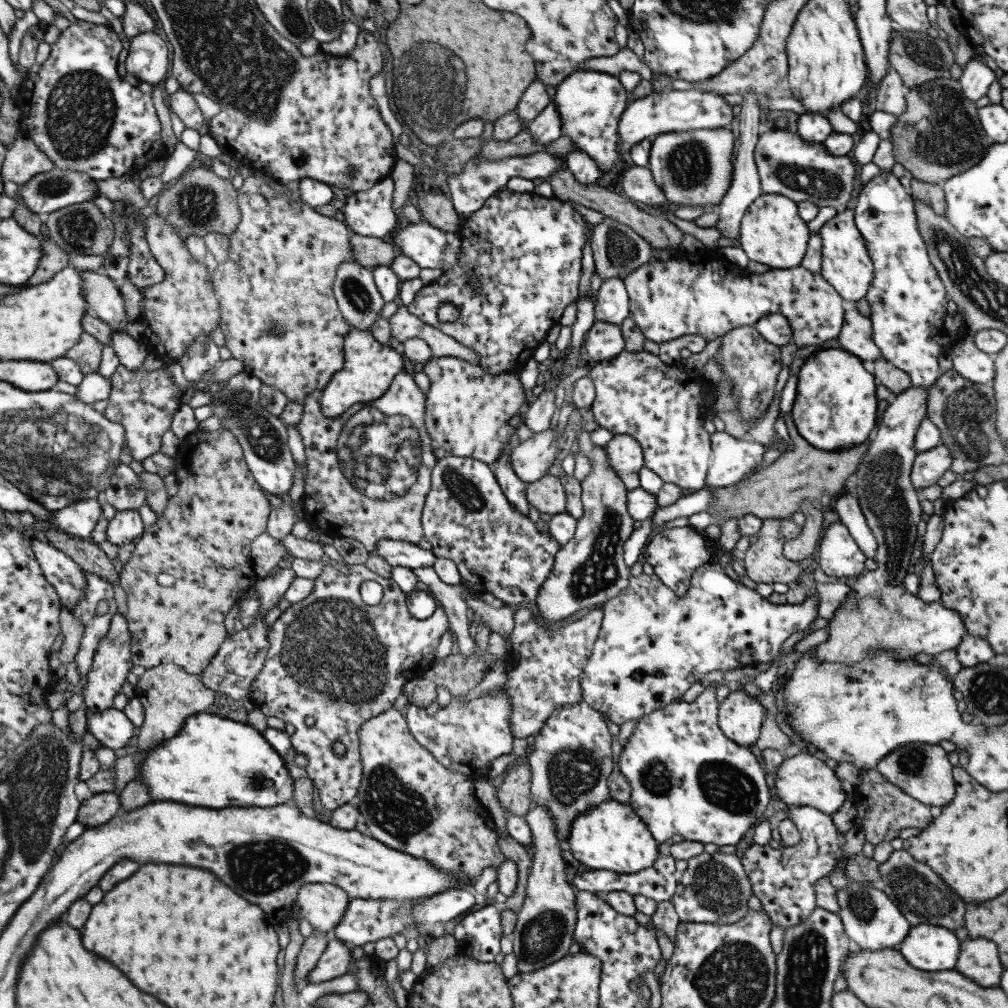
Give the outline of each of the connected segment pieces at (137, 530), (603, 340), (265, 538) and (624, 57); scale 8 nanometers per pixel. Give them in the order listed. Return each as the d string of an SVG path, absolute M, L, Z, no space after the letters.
M137 510L115 511L112 518L108 520L105 538L113 546L127 546L135 538L141 538L143 526Z
M594 320L587 329L583 346L591 360L609 360L624 349L624 340L618 325Z
M266 530L249 543L248 550L258 580L274 572L278 561L287 554L285 546L271 538Z
M626 46L621 47L613 56L597 56L597 58L583 60L578 70L581 69L605 72L615 77L619 72L637 72L641 75L641 79L650 81L652 78L651 70Z

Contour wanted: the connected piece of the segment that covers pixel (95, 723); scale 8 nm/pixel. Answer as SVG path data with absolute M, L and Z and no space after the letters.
M114 707L105 708L103 712L85 710L87 732L90 732L102 747L119 750L133 736L133 723Z

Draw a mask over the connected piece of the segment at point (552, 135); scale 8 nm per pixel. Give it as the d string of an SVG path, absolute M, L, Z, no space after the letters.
M553 102L547 106L529 122L527 132L531 135L532 142L539 147L547 147L562 135L561 118L557 114L557 108Z

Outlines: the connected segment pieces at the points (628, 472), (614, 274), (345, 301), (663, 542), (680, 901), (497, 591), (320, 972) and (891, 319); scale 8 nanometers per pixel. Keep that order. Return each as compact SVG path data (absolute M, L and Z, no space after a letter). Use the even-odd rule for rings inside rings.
M616 434L602 446L607 462L623 482L625 491L639 487L638 472L643 467L640 444L629 435Z
M604 216L604 222L591 228L590 247L595 265L595 273L600 282L609 278L623 281L633 270L645 264L653 257L649 243L642 239L634 230Z
M339 262L332 293L345 322L353 330L369 330L379 319L384 300L375 287L372 272L357 262Z
M661 527L650 535L645 548L641 552L639 561L647 562L653 569L653 574L677 596L685 596L685 590L689 588L689 578L694 569L710 564L711 558L717 550L723 550L718 541L709 541L703 535L702 530L694 530L693 527Z
M701 851L697 856L688 858L687 867L676 877L674 878L674 891L668 895L668 900L673 905L674 911L676 912L678 919L680 922L717 922L717 924L733 924L733 922L737 922L745 916L745 912L747 912L747 900L749 900L749 896L752 895L751 886L749 884L749 879L747 879L746 872L743 871L743 867L741 867L741 863L739 862L739 858L734 855L734 853L730 854L722 854L719 851L714 851L712 854L709 852Z
M445 456L435 461L430 472L430 489L421 510L422 538L431 545L436 558L451 560L461 577L461 582L479 584L480 593L492 594L497 600L512 609L535 600L539 585L549 575L559 544L551 534L536 530L535 524L513 510L497 484L491 468L484 462L463 456Z
M329 937L327 944L313 966L313 970L307 972L307 982L319 983L325 980L331 980L347 973L351 957L349 945L339 941L339 939Z
M880 172L874 178L871 178L869 182L865 185L862 185L861 192L857 194L857 202L855 202L854 211L854 223L861 233L861 237L863 237L863 243L865 243L865 249L867 249L867 255L869 255L869 259L871 259L871 263L873 266L873 279L871 280L869 288L867 288L867 294L865 294L864 298L867 303L869 303L869 307L871 307L871 312L869 312L869 320L871 321L871 338L873 339L873 343L879 349L880 357L885 359L887 362L893 364L893 366L897 367L899 370L903 370L903 372L907 373L910 380L910 386L920 386L920 387L929 387L937 380L937 356L941 351L946 350L951 344L964 334L964 322L961 316L961 312L959 312L959 306L947 296L947 292L945 292L945 288L942 286L942 283L939 281L933 266L931 265L931 261L929 260L927 249L925 249L925 242L923 242L923 238L919 235L919 231L917 231L917 219L914 212L914 201L912 197L905 192L903 186L899 184L898 179L893 176L893 174L889 172Z

